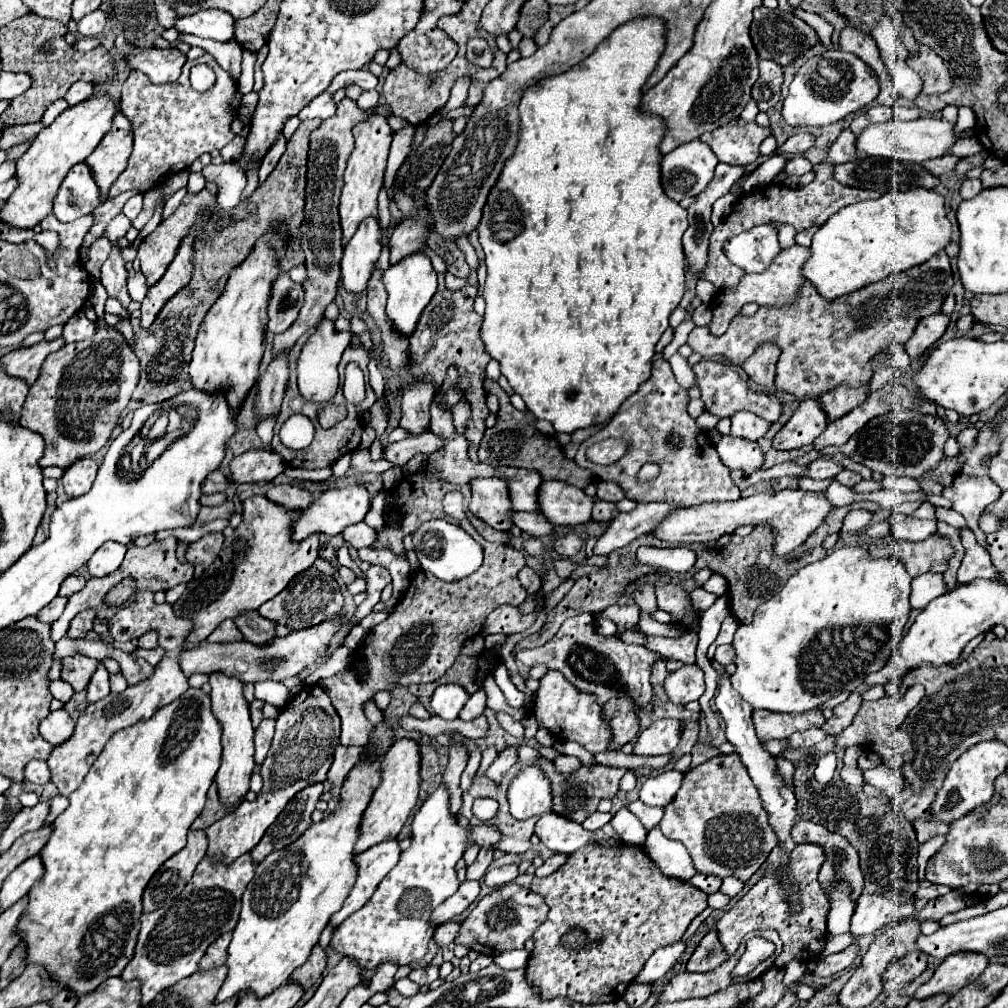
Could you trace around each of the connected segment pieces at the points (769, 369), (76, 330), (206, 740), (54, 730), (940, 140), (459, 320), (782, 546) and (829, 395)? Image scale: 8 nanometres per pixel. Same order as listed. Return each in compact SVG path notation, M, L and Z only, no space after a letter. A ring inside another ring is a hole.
M762 344L758 354L754 354L744 364L744 370L748 372L750 380L756 386L772 386L776 360L778 360L778 348L774 348L774 344Z
M76 312L64 326L64 332L62 332L62 338L66 342L80 342L80 340L86 340L86 338L92 338L94 332L98 330L96 322L88 320L84 312Z
M188 688L178 700L166 704L164 708L160 708L152 718L148 720L140 720L120 732L116 732L108 744L104 746L102 754L96 758L96 762L92 764L88 776L84 778L84 782L80 784L80 788L76 792L70 794L70 806L54 820L54 832L50 836L50 840L46 842L46 846L42 848L40 856L44 862L44 876L42 880L38 880L38 884L34 884L34 888L30 888L28 896L30 902L26 906L26 910L20 916L18 922L18 932L22 934L22 940L28 946L28 962L34 964L42 964L46 966L46 970L50 972L50 976L54 976L54 980L62 980L62 984L68 984L70 990L74 990L78 996L82 996L84 992L92 992L102 980L110 978L110 976L120 976L122 968L132 960L134 956L134 946L136 946L136 938L138 938L138 920L142 914L142 892L146 888L146 884L150 882L150 878L154 876L154 872L176 852L180 852L186 846L186 832L192 826L192 822L196 820L196 816L202 812L204 808L204 800L206 800L206 792L220 768L220 760L222 760L222 746L220 746L220 734L222 734L222 724L220 720L214 716L212 712L212 704L210 704L210 696L200 690L200 688ZM100 932L102 940L106 940L106 966L98 968L94 976L84 976L82 974L82 958L86 958L86 938L96 936Z
M60 708L56 712L50 712L40 722L40 734L52 746L62 744L62 740L66 740L66 736L70 736L70 732L74 732L74 722L72 722L72 718L68 716L68 712L64 708Z
M894 118L890 122L882 124L870 124L862 130L862 134L856 140L856 148L868 156L876 158L896 158L904 162L920 164L924 160L944 156L948 154L948 148L962 136L954 132L954 124L946 122L944 118L916 118L916 120L900 120Z
M472 256L472 274L468 276L468 284L458 290L458 292L436 292L434 298L430 300L430 304L424 308L416 330L410 334L410 356L412 356L412 372L416 376L430 376L430 380L434 380L440 388L444 376L446 376L446 368L450 364L456 364L460 370L460 376L470 372L470 376L474 376L474 384L470 386L470 392L466 392L466 398L472 404L472 418L466 426L466 438L472 444L478 444L482 440L484 434L484 420L488 418L490 410L486 406L486 392L482 388L482 372L486 368L486 364L490 362L490 354L484 350L484 342L480 338L480 328L484 322L484 316L474 312L474 298L478 294L478 280L476 280L476 266L478 260Z
M778 490L778 492L760 492L748 498L740 498L736 502L708 502L700 506L690 506L676 510L670 514L656 530L654 534L668 542L688 544L688 542L708 542L716 540L722 534L734 532L738 526L750 524L766 524L772 530L774 536L774 554L780 558L786 558L790 552L794 552L798 546L806 542L806 538L830 516L830 512L836 506L830 504L826 492L804 492L804 490Z
M864 382L858 388L836 386L832 392L824 392L820 396L820 402L828 414L828 420L836 420L854 410L858 404L862 404L868 398L868 392L870 392L870 382Z

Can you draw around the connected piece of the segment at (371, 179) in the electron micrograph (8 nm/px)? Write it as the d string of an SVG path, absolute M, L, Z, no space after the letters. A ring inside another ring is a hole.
M370 116L362 124L354 126L352 130L356 138L356 148L348 160L348 168L344 172L344 188L340 196L340 224L342 224L342 238L344 244L354 236L358 224L368 218L376 216L376 198L382 188L382 176L386 170L386 160L388 160L388 150L392 142L392 128L388 126L388 120L384 116Z

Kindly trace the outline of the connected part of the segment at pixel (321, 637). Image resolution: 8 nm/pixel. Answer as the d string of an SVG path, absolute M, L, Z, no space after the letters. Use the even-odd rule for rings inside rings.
M334 616L332 620L326 620L322 624L316 624L312 628L304 628L304 630L294 630L288 636L276 636L274 640L270 640L264 646L258 644L250 644L246 640L240 642L230 642L230 644L210 644L210 642L202 642L200 646L182 652L180 656L180 668L186 676L194 674L194 672L202 672L202 674L212 674L212 672L224 672L228 676L236 676L240 682L264 682L264 680L276 680L282 682L298 672L302 672L304 668L318 664L324 660L324 654L330 646L330 640L334 638L334 634L340 630L342 626L342 616Z

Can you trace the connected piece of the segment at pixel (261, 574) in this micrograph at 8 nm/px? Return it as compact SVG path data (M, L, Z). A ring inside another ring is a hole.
M254 494L244 500L242 524L230 538L224 540L222 552L204 574L188 582L186 592L174 604L178 616L194 620L194 632L188 636L192 644L208 638L218 624L226 618L238 616L244 610L256 610L266 600L274 598L286 584L318 558L318 534L310 534L302 542L292 540L292 526L302 510L290 510L282 504L268 500L264 494Z

